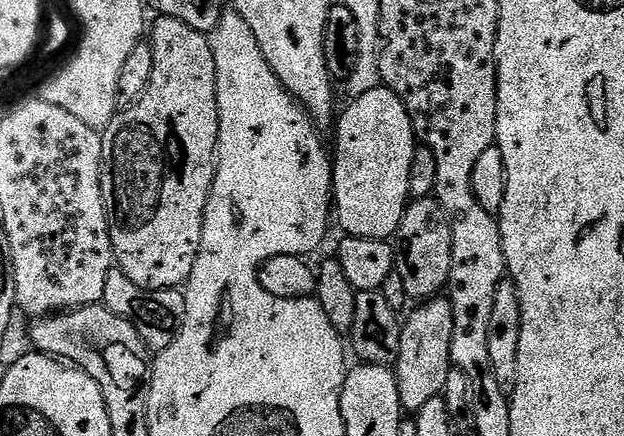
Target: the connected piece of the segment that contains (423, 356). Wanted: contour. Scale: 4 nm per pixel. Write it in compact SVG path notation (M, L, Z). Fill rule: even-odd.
M437 296L425 301L403 323L401 350L394 363L394 373L400 405L405 411L418 412L430 400L444 393L446 376L454 368L452 365L452 337L454 336L454 312L447 297Z

